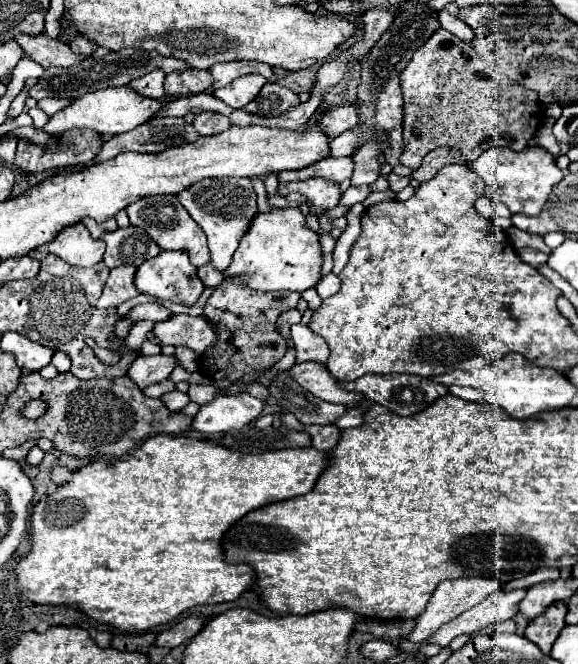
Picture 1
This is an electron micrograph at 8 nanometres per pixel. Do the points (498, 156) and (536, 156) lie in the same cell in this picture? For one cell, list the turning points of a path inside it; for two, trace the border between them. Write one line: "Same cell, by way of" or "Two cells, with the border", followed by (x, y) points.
Same cell, by way of (517, 158)

